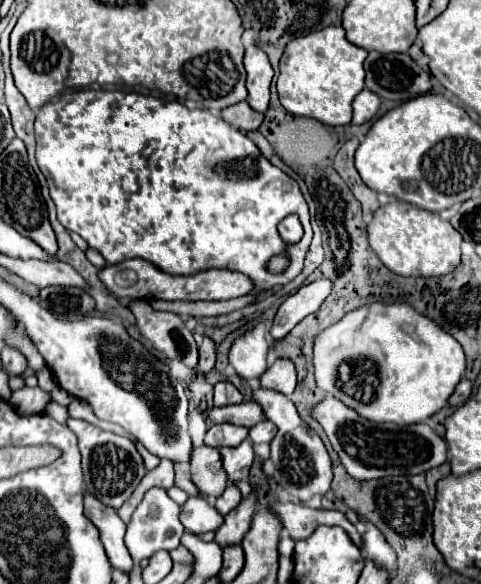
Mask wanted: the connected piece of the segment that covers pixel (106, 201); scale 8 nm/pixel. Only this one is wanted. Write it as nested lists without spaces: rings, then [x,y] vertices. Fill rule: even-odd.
[[[76,90],[42,106],[34,130],[36,162],[48,180],[60,224],[80,234],[108,264],[144,258],[170,274],[232,268],[250,276],[256,290],[288,284],[302,272],[314,232],[298,182],[272,166],[250,138],[238,128],[224,124],[210,110],[190,110],[178,102],[164,102],[134,92]],[[290,214],[298,214],[304,226],[304,236],[298,244],[286,244],[278,234],[278,224]],[[278,254],[286,254],[290,260],[282,274],[266,268]]]

